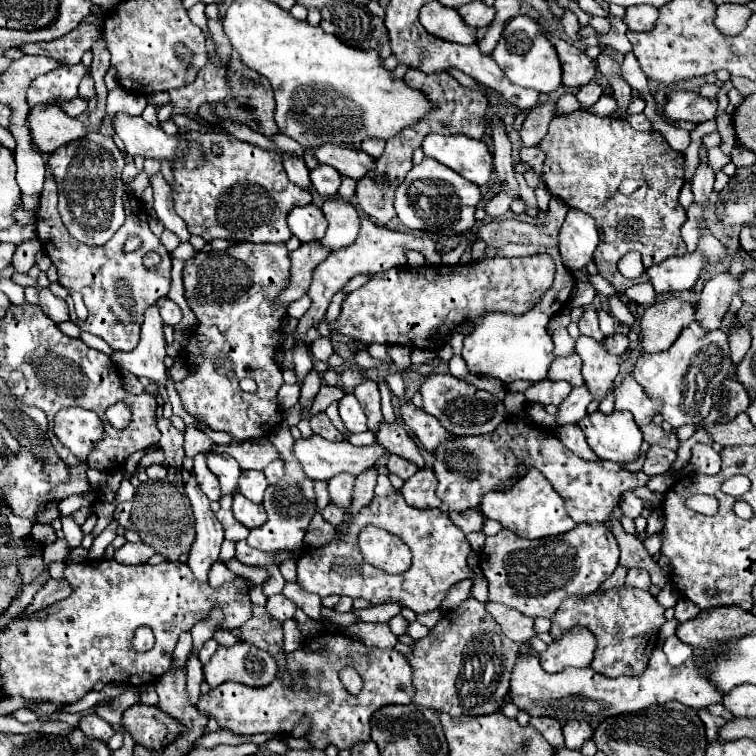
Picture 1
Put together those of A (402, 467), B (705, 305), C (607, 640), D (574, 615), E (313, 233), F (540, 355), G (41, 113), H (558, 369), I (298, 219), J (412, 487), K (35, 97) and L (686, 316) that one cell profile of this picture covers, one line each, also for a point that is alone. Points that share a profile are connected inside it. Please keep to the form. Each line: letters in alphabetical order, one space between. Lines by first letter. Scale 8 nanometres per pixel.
A
B
C D
E I
F
G
H
J
K
L

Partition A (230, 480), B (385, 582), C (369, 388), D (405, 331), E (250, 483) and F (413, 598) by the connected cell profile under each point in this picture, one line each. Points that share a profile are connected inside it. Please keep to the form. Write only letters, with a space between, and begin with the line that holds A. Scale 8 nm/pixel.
A
B F
C
D
E

